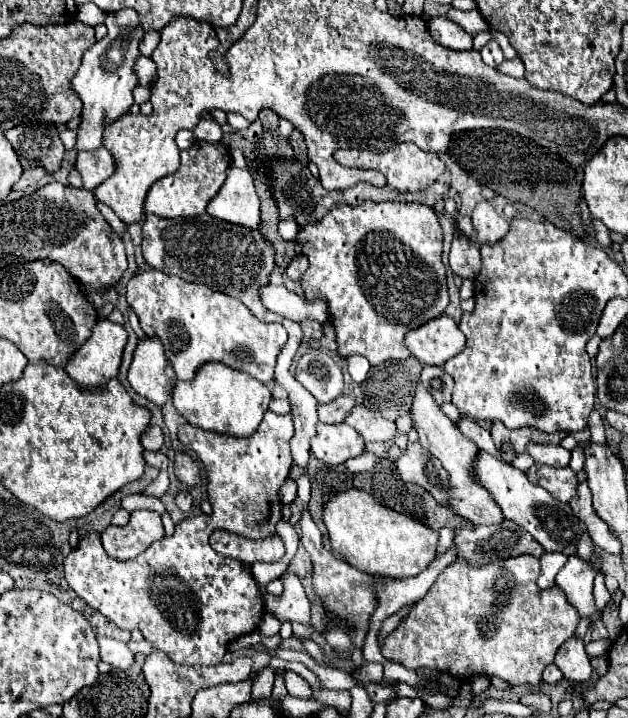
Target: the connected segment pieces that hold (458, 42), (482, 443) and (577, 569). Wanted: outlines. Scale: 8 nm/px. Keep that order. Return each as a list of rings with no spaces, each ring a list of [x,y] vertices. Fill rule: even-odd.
[[[432,17],[428,29],[436,45],[442,45],[446,49],[456,49],[456,51],[472,49],[472,35],[466,33],[460,25],[456,25],[448,17]]]
[[[462,419],[458,429],[462,431],[464,437],[468,437],[470,441],[474,441],[482,451],[486,451],[486,453],[490,453],[490,455],[502,459],[502,455],[498,453],[498,449],[496,449],[494,443],[492,443],[492,437],[490,437],[490,431],[488,431],[488,429],[484,429],[482,425],[474,423],[472,419]]]
[[[570,557],[562,571],[556,575],[556,585],[562,587],[566,593],[566,599],[570,599],[570,605],[578,609],[580,617],[586,617],[590,625],[600,619],[600,609],[594,603],[592,595],[592,583],[594,583],[594,569],[586,561],[578,557]]]

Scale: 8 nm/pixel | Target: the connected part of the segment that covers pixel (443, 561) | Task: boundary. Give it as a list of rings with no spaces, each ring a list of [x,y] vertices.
[[[454,547],[446,553],[446,555],[442,555],[442,557],[438,557],[438,559],[434,559],[432,563],[430,563],[430,567],[426,569],[426,571],[422,571],[420,575],[414,575],[414,577],[406,577],[406,579],[392,579],[392,581],[388,581],[388,579],[378,579],[378,585],[376,585],[376,597],[378,597],[378,609],[376,609],[376,613],[372,615],[372,619],[370,619],[370,631],[368,631],[368,635],[366,635],[366,641],[364,641],[364,649],[362,649],[362,655],[366,655],[364,657],[364,661],[368,663],[368,661],[376,661],[376,663],[382,663],[384,661],[384,657],[382,657],[382,653],[380,653],[380,647],[378,647],[378,629],[380,629],[380,625],[382,625],[382,621],[386,619],[386,617],[390,617],[390,613],[396,613],[398,609],[402,609],[404,605],[408,605],[408,603],[414,603],[414,601],[418,601],[418,599],[422,599],[426,593],[428,593],[428,589],[430,589],[430,585],[436,581],[436,577],[448,567],[448,565],[452,565],[456,561],[456,551],[454,551]]]

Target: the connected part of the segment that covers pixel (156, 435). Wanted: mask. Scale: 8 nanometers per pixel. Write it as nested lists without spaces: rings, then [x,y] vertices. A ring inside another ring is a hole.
[[[150,425],[142,435],[142,445],[148,451],[158,451],[164,445],[164,434],[161,428]]]

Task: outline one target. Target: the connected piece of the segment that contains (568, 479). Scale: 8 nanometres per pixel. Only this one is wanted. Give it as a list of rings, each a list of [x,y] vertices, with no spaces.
[[[534,463],[528,471],[528,481],[534,485],[544,487],[550,495],[554,495],[560,503],[568,503],[578,487],[576,473],[570,467],[548,467],[548,465],[538,465]]]

